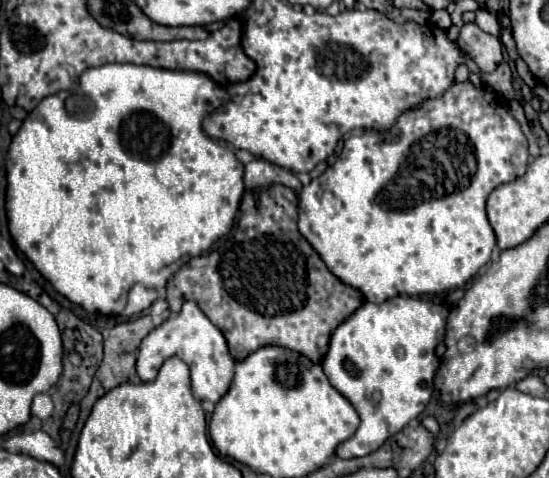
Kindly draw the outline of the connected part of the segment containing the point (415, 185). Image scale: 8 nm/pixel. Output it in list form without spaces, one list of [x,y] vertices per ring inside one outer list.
[[[456,82],[452,88],[434,100],[422,102],[420,108],[408,110],[402,114],[388,136],[378,136],[374,130],[360,130],[354,132],[346,142],[344,150],[340,152],[334,166],[330,166],[322,176],[314,178],[308,186],[300,192],[298,202],[298,230],[300,234],[312,244],[312,248],[322,256],[326,266],[334,276],[338,276],[344,284],[360,290],[368,302],[384,302],[388,298],[406,294],[406,296],[420,296],[420,294],[436,294],[442,290],[452,290],[464,286],[482,266],[490,262],[492,248],[496,244],[494,230],[486,218],[486,198],[488,194],[506,182],[512,182],[524,174],[528,166],[528,142],[520,130],[520,124],[508,112],[508,104],[500,98],[490,86],[472,86],[470,82]]]

